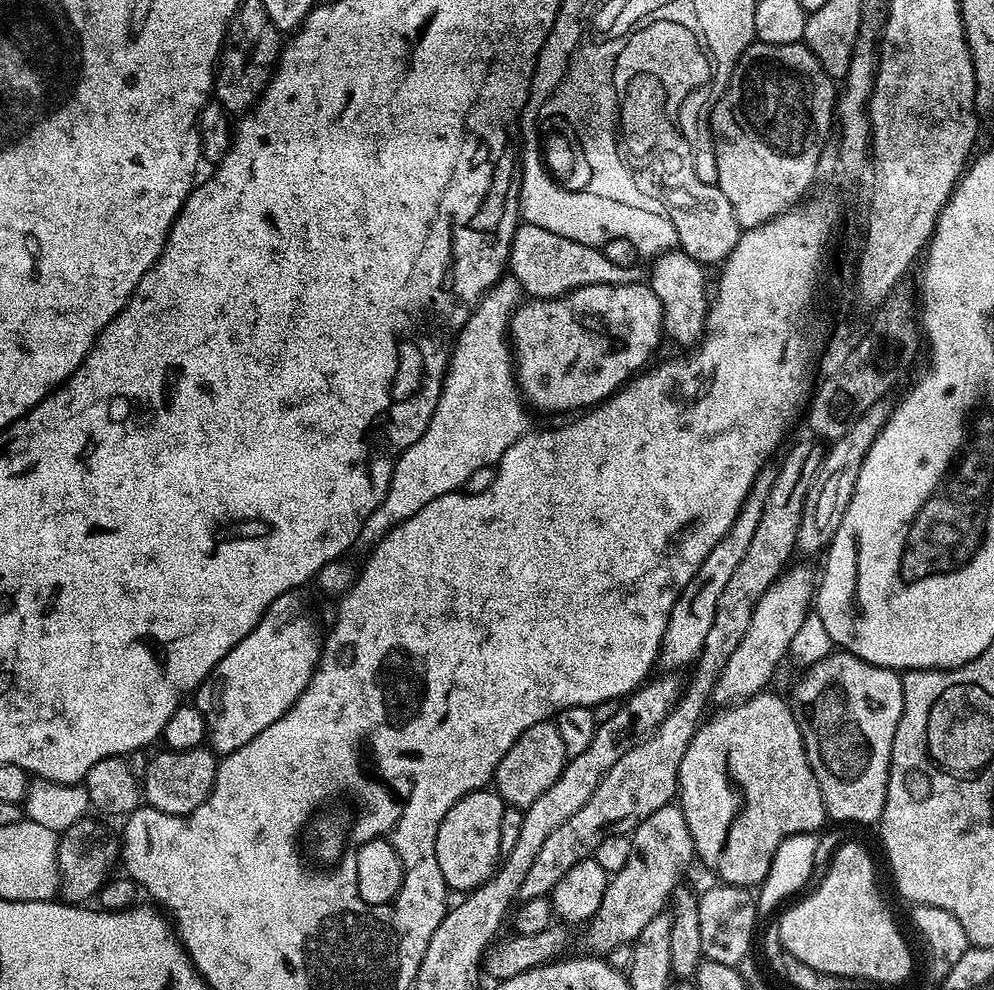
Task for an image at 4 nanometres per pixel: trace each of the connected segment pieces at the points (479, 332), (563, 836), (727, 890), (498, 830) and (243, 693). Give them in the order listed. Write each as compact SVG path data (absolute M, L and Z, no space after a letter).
M515 282L495 284L480 299L460 333L453 339L452 355L448 358L444 385L440 387L438 406L434 406L434 414L422 438L418 438L414 446L410 446L396 459L386 498L382 498L378 510L374 510L374 514L370 514L370 518L366 518L362 526L359 538L361 545L375 545L376 541L382 539L395 524L406 522L406 518L418 514L418 510L422 510L426 502L434 502L434 498L442 498L451 492L461 491L467 485L464 483L475 472L482 471L487 464L489 466L499 464L502 454L506 454L506 450L510 450L510 446L514 446L514 442L518 442L518 438L522 438L525 432L529 431L529 409L526 407L520 386L516 383L514 353L510 343L512 313L518 307L516 295L521 295L521 292L520 285Z
M807 439L798 441L776 468L776 481L766 498L766 506L758 521L758 530L754 530L750 550L746 550L738 570L734 570L730 582L726 582L722 598L718 598L718 610L714 610L714 623L710 626L710 634L706 634L706 646L691 669L692 677L683 685L680 701L654 734L634 745L626 754L622 754L622 758L618 758L618 762L614 762L614 766L610 766L610 770L606 770L594 794L590 794L586 806L582 806L578 814L570 814L570 818L562 822L562 826L558 826L550 838L546 838L542 850L538 850L530 865L526 879L522 881L519 894L521 901L548 896L566 870L578 862L595 857L598 846L602 846L605 838L631 833L633 828L650 818L654 810L677 799L682 758L697 728L705 719L704 711L710 708L718 674L722 674L726 662L730 662L730 654L734 654L738 642L742 642L746 626L750 626L750 618L762 594L766 594L768 587L789 567L788 559L792 552L797 551L796 539L802 522L802 510L806 506L806 494L810 494L810 486L824 461L826 451L821 441Z
M723 882L698 896L698 923L704 959L722 962L724 968L735 968L749 959L752 935L756 932L758 913L753 893Z
M481 790L466 794L442 818L436 839L438 870L453 893L467 894L484 884L496 871L501 859L502 814L505 810L503 798L495 790Z
M300 590L287 592L274 601L258 626L254 626L254 630L250 630L250 634L246 634L246 638L242 638L242 642L238 642L238 646L234 646L234 650L230 650L230 654L226 654L218 666L214 666L212 673L194 693L196 709L202 718L206 718L207 743L221 757L246 746L246 742L250 742L250 738L258 738L258 734L262 734L270 722L282 718L282 714L286 714L286 710L298 702L302 690L306 690L310 678L316 672L316 665L320 663L322 628L320 632L320 624L302 593Z

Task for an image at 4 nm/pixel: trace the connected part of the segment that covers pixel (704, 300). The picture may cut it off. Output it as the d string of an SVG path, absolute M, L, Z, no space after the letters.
M679 250L661 252L651 264L650 287L664 308L664 336L676 344L681 344L681 349L691 349L703 340L704 327L708 321L710 284L708 288L708 280L704 277L705 265Z

